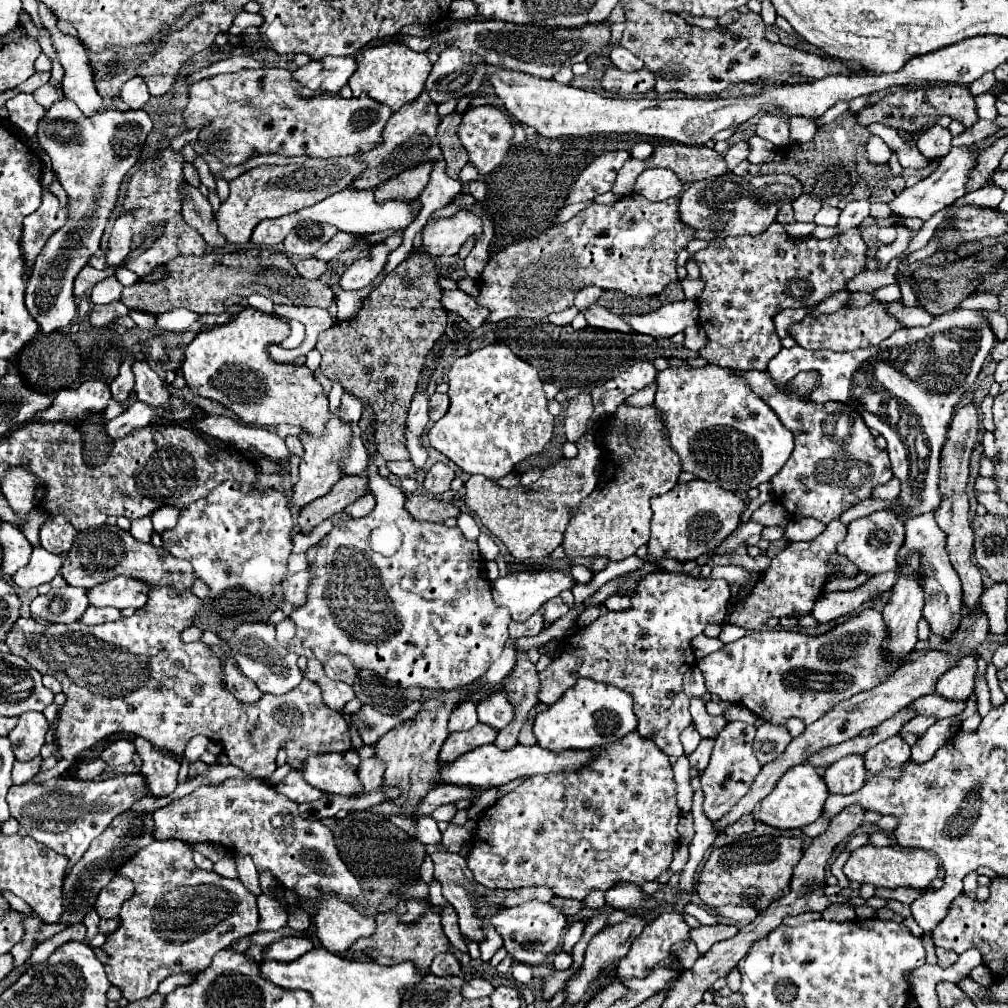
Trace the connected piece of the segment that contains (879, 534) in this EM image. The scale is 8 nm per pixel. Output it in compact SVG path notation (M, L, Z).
M881 510L881 512L875 512L867 518L853 520L847 528L849 528L849 534L847 534L845 542L841 542L837 546L839 554L847 556L861 572L879 574L879 572L887 572L887 570L897 570L895 556L897 556L899 548L903 546L903 536L905 536L903 522L897 514Z

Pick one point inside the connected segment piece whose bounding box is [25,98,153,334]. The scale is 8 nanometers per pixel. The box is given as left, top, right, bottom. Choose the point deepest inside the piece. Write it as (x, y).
(90, 156)

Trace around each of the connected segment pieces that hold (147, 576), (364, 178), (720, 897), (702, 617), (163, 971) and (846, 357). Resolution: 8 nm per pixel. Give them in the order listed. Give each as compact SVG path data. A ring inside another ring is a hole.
M109 524L81 530L75 536L75 542L61 566L61 574L67 580L67 584L79 588L93 588L111 578L117 578L119 574L143 580L151 586L171 586L181 592L191 590L191 584L195 580L195 572L189 561L173 556L167 557L167 552L163 548L139 542L129 532L123 532L119 530L119 526Z
M423 90L419 94L419 100L413 100L411 104L403 106L401 110L397 110L391 116L391 120L387 122L385 132L383 132L385 142L369 152L359 154L367 166L367 170L353 182L353 188L373 190L383 180L389 180L389 178L401 174L403 170L415 168L417 164L423 164L429 160L437 160L441 156L441 148L439 148L439 140L437 140L437 126L439 126L437 106L431 100L431 96L427 96L427 92Z
M761 836L741 844L715 848L709 854L699 876L701 884L697 886L697 894L709 908L733 904L765 910L773 900L789 892L791 872L795 864L801 860L801 854L801 840L785 836Z
M665 570L653 572L639 582L637 594L631 598L633 606L623 612L607 612L599 616L591 626L579 628L565 642L565 652L551 660L551 664L539 672L539 702L555 704L567 688L571 688L579 678L591 678L597 682L615 684L623 692L631 694L633 710L639 720L637 732L645 738L651 738L655 746L661 748L667 756L683 756L683 746L679 742L681 730L691 724L689 714L689 698L683 694L681 678L685 672L695 668L695 656L691 650L691 638L699 636L707 624L721 624L727 614L729 602L729 586L725 580L705 580L705 578L689 578L683 574L671 574Z
M181 840L151 842L149 846L141 848L135 856L131 856L117 870L117 874L133 880L135 891L121 908L118 916L119 928L113 934L107 934L101 950L109 956L109 960L105 962L105 972L109 982L117 986L123 998L127 998L129 1002L155 994L159 982L163 982L167 976L179 972L205 970L219 950L229 948L233 940L253 934L257 928L259 914L257 914L255 896L239 880L223 878L215 872L197 868L191 858L191 848Z
M959 308L943 312L925 328L901 328L879 346L853 352L783 348L769 360L765 370L779 390L789 390L791 380L801 370L815 370L819 382L805 394L805 400L853 406L863 422L887 440L891 470L901 480L899 498L905 504L905 516L919 516L935 512L941 502L939 456L953 408L973 386L995 340L991 326L979 310Z

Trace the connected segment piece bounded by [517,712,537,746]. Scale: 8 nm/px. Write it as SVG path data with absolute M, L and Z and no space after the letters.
M529 712L529 718L527 718L527 722L523 724L523 728L521 728L521 734L519 734L519 744L523 744L523 746L533 746L533 744L537 744L537 740L535 740L535 736L533 736L533 730L531 730L531 726L533 726L533 718L535 718L535 714L533 712Z

